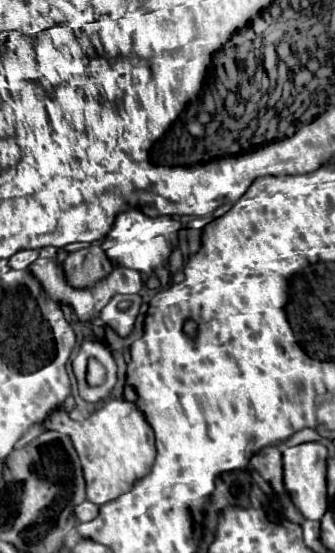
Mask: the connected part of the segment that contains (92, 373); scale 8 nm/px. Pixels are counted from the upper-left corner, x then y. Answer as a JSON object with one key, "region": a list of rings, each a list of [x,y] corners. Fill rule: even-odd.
{"region":[[[91,358],[89,366],[87,366],[87,382],[89,382],[89,386],[103,384],[103,378],[105,378],[103,366],[99,362],[95,362],[95,358]]]}

